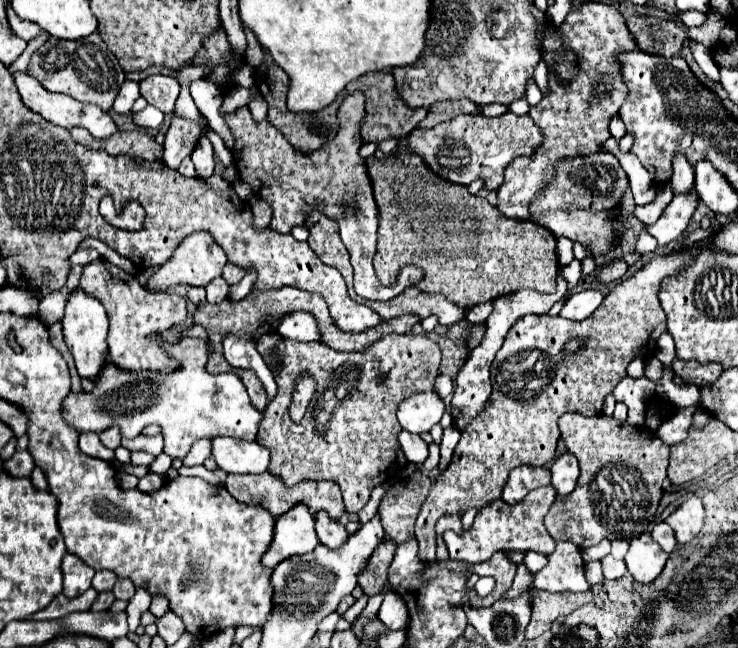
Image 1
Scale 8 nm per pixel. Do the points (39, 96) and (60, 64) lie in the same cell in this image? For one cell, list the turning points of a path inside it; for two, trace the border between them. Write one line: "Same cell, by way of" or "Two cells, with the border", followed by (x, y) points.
Two cells, with the border (27, 71), (30, 76), (36, 77), (36, 80), (39, 80), (46, 90), (65, 95)

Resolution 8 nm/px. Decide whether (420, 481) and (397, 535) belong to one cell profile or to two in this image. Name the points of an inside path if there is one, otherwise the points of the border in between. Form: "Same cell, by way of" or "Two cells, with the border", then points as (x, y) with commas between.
Same cell, by way of (389, 523)

